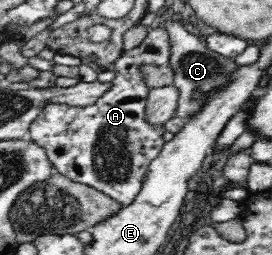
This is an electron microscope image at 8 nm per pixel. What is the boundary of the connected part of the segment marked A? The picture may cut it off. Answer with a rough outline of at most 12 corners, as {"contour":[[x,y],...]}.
{"contour":[[149,29],[90,107],[48,102],[29,131],[59,173],[126,206],[165,144],[145,118]]}

